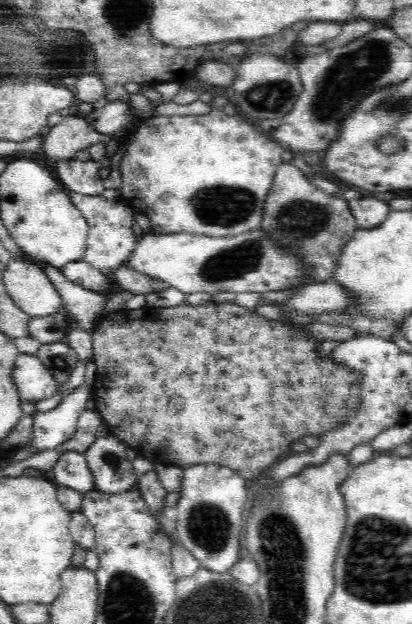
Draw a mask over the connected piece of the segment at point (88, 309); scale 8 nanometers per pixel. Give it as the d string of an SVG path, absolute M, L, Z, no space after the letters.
M44 264L41 269L45 270L45 274L60 294L63 309L92 335L95 319L103 312L107 297L69 280L60 268Z

